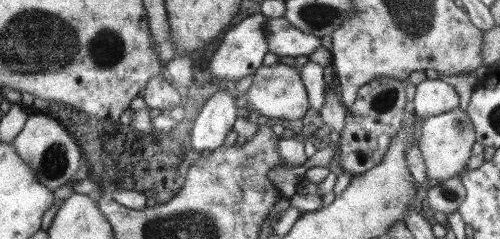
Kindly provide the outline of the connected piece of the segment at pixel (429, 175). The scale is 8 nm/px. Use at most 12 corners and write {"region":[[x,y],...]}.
{"region":[[467,111],[425,118],[426,182],[457,177],[475,142]]}

